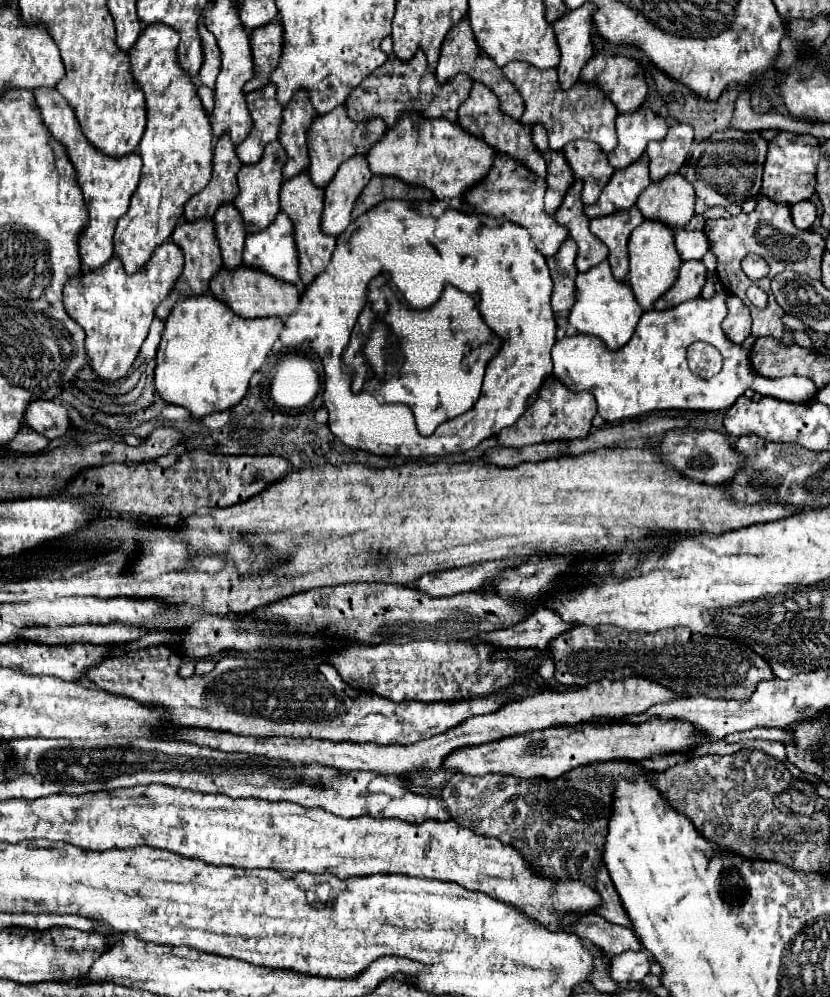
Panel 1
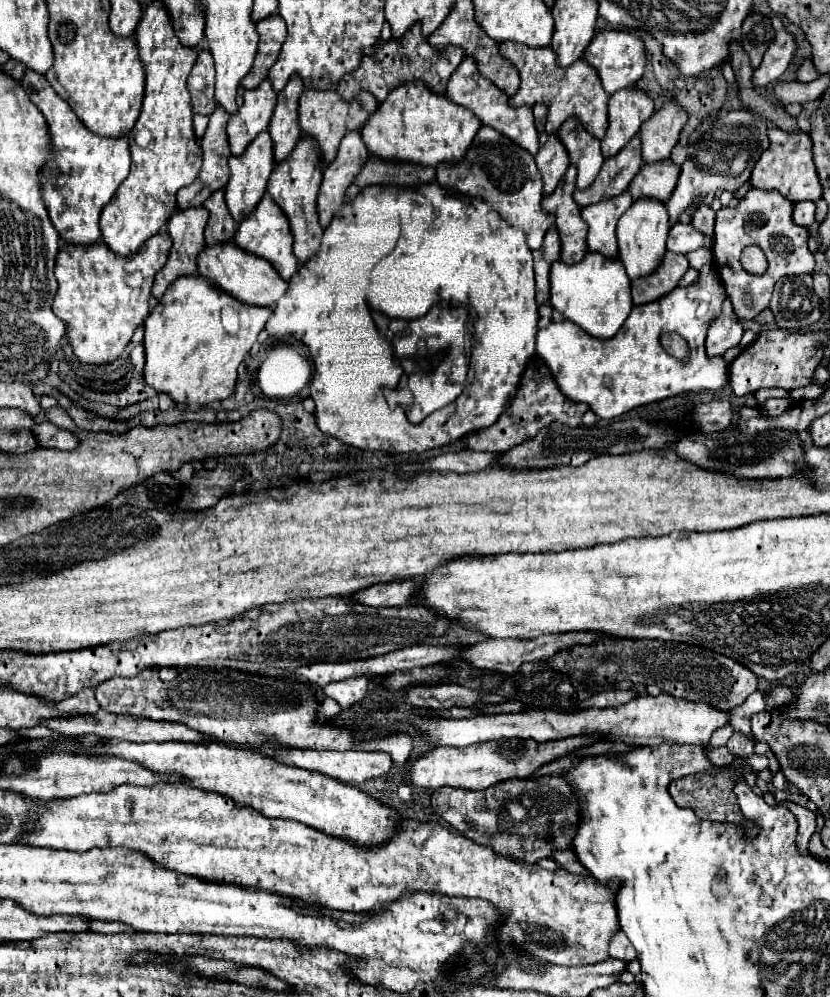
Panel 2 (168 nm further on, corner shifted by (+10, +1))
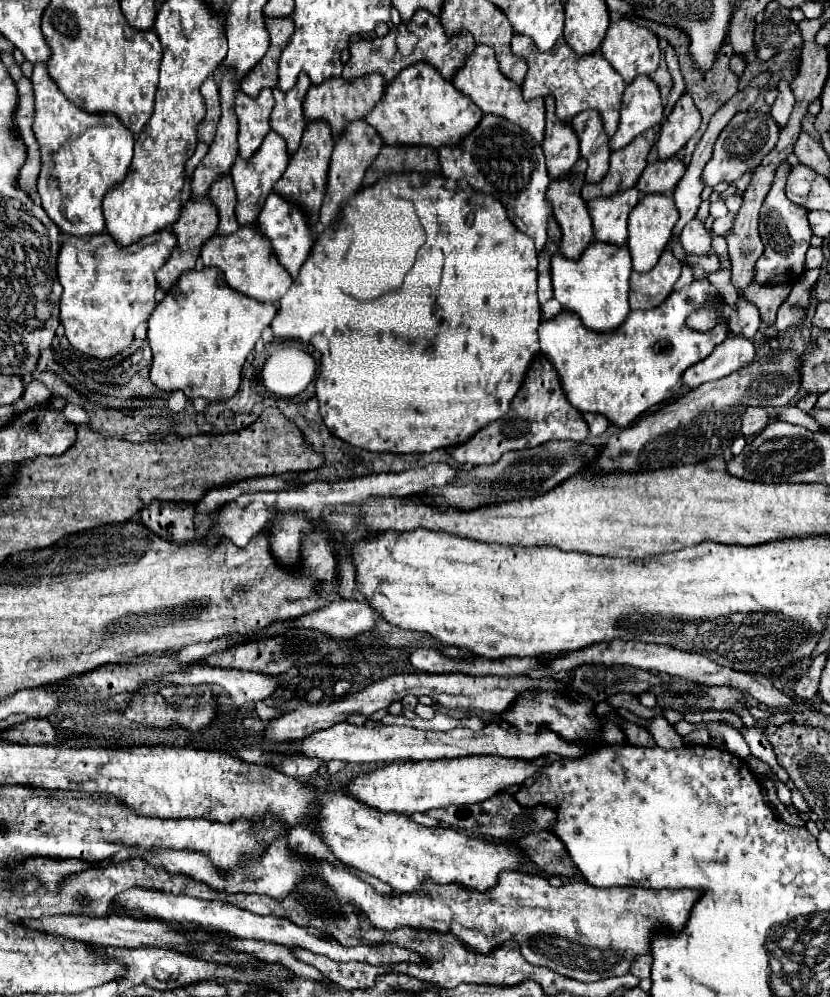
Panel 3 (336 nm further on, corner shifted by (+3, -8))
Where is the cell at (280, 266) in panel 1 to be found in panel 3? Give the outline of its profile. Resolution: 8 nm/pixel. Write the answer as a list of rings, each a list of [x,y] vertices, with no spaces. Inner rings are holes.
[[[273,192],[273,194],[269,194],[269,198],[267,198],[267,202],[265,202],[265,206],[263,206],[261,214],[259,214],[257,226],[269,236],[279,262],[287,268],[291,278],[297,278],[301,262],[305,262],[305,258],[307,258],[307,254],[309,254],[311,246],[313,246],[313,232],[311,232],[307,214],[295,202],[289,202],[283,196]]]

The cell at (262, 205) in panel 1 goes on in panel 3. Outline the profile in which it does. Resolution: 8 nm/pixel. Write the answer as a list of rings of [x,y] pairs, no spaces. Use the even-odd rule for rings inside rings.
[[[273,130],[265,136],[263,144],[259,146],[259,150],[249,160],[237,158],[233,162],[231,178],[233,178],[235,190],[237,190],[237,208],[235,208],[235,214],[237,214],[237,222],[241,226],[253,224],[259,218],[259,212],[261,212],[261,208],[265,204],[265,198],[271,194],[273,184],[281,178],[281,174],[285,172],[287,164],[289,164],[289,152],[287,152],[285,140],[281,136],[277,136]]]

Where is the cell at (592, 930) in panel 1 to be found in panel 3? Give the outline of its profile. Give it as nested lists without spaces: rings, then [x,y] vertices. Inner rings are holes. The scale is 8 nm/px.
[[[645,954],[641,958],[637,958],[631,966],[631,974],[637,976],[639,980],[641,978],[649,978],[651,976],[651,964],[653,964],[653,956],[651,954]]]

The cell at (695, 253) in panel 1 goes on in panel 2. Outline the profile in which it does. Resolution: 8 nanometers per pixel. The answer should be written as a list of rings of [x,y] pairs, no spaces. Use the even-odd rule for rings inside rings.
[[[676,223],[668,235],[668,251],[672,253],[690,253],[698,247],[712,247],[712,239],[698,233],[692,225]]]

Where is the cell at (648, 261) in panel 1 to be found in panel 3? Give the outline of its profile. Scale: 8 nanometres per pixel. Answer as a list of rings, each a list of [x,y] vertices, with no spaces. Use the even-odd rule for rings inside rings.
[[[645,194],[641,196],[641,202],[631,210],[629,214],[629,250],[633,258],[633,270],[639,272],[649,272],[655,264],[661,252],[665,250],[669,238],[673,236],[673,226],[677,224],[677,206],[673,206],[673,196],[671,194],[661,194],[661,196],[651,196]]]

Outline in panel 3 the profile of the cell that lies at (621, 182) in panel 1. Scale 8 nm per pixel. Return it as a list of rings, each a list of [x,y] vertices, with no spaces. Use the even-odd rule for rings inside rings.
[[[651,128],[645,130],[645,134],[639,134],[629,146],[615,150],[611,154],[611,168],[605,174],[605,178],[601,182],[583,186],[581,190],[583,200],[589,202],[593,198],[611,196],[625,188],[633,188],[647,166],[647,156],[655,140],[657,140],[657,132]]]

